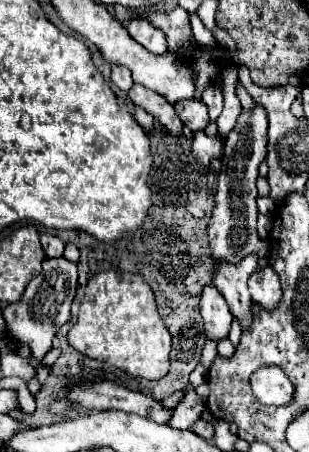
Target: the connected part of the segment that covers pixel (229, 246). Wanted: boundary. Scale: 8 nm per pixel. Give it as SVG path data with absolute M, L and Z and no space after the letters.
M258 105L252 113L242 111L236 127L228 133L226 139L226 157L222 155L222 171L218 175L218 191L214 195L214 209L208 223L208 241L212 249L212 257L220 261L238 263L238 259L256 253L258 259L268 255L268 243L262 241L256 233L256 179L258 165L266 157L266 111Z

